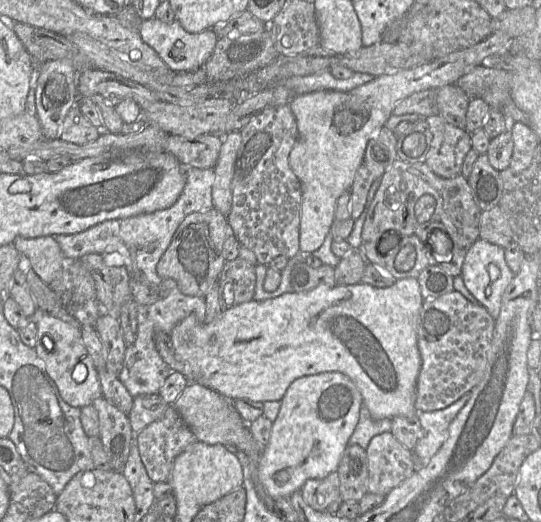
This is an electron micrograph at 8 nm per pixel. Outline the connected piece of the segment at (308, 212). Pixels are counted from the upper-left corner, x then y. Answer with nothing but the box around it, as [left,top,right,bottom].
[289,31,514,253]

